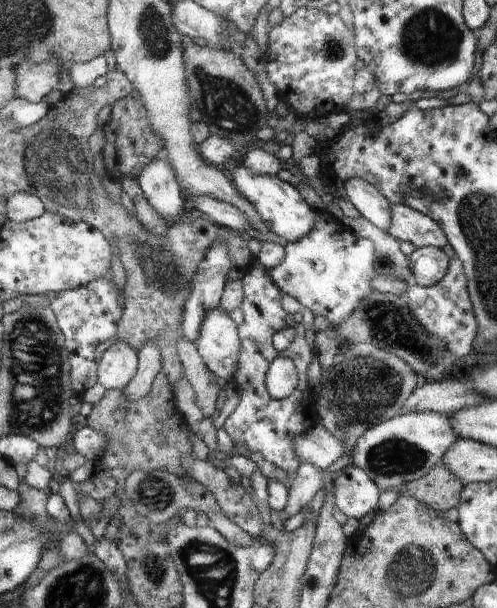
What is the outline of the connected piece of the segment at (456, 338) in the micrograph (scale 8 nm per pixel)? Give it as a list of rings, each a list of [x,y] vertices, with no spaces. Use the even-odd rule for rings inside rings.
[[[458,257],[450,260],[448,270],[440,282],[431,287],[410,283],[407,294],[407,304],[414,318],[427,334],[433,337],[434,342],[442,340],[450,354],[466,356],[472,352],[472,344],[476,338],[476,319],[474,309],[466,288],[466,275],[464,267]]]

